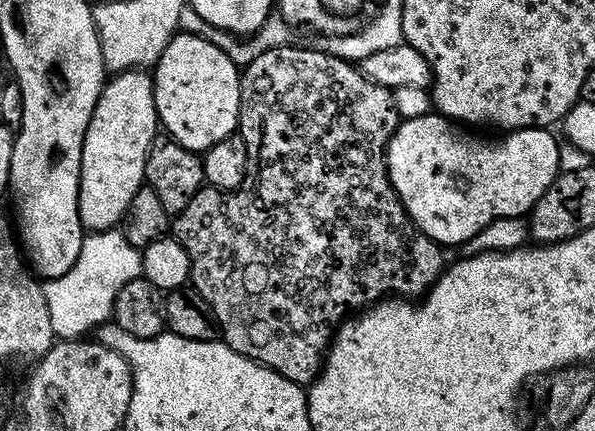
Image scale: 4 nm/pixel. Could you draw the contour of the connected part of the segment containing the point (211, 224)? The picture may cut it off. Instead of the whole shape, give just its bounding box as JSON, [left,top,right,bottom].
[172,43,443,387]

